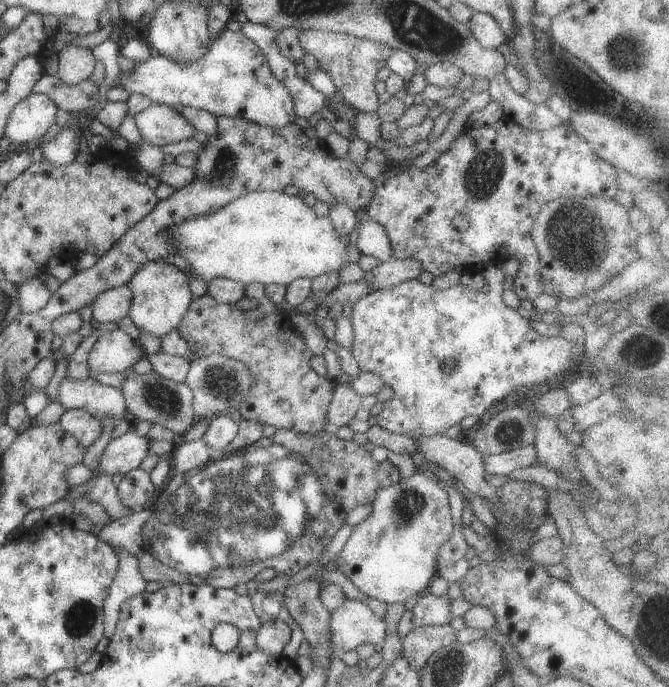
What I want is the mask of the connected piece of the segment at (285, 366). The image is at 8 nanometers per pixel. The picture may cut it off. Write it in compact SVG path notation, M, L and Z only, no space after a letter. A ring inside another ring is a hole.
M252 284L252 290L260 292L260 306L253 310L240 310L235 303L220 303L209 294L196 298L177 331L201 356L218 352L246 362L254 376L254 386L250 388L248 398L240 404L243 419L270 425L276 430L310 436L331 430L330 425L324 422L324 416L332 401L336 382L312 370L310 360L313 354L306 346L302 332L292 321L295 313L270 302L262 286Z

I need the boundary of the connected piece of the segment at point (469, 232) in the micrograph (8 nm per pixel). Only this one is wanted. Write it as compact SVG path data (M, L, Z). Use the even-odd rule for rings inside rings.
M505 116L494 124L468 125L430 166L422 170L408 166L394 175L384 172L374 180L374 184L376 192L370 198L366 214L370 221L378 222L386 230L392 246L392 259L412 258L420 262L423 271L438 277L457 267L482 272L491 261L516 258L520 270L511 290L520 301L531 302L544 294L538 268L539 248L536 240L532 239L538 212L548 202L562 197L613 199L619 191L616 170L598 158L590 144L575 134L567 123L546 131L534 131ZM458 215L468 216L469 227L466 230L458 231L451 226Z

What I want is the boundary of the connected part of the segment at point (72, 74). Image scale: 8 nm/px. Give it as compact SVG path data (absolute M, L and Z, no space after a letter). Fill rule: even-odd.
M74 44L64 46L58 54L59 68L56 76L66 84L75 86L89 79L95 70L96 58L91 50Z

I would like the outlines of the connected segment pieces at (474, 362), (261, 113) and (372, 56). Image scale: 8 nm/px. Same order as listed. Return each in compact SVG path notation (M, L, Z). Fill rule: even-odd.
M409 279L395 286L384 288L382 290L373 290L367 296L364 296L360 302L356 302L353 306L354 311L351 317L351 324L354 330L354 344L352 344L352 356L358 361L358 365L363 373L374 372L382 378L382 382L386 386L390 386L393 390L393 396L390 400L383 404L380 414L376 416L378 425L389 432L408 435L416 440L422 436L434 436L434 434L445 434L448 428L459 424L463 418L470 415L479 418L486 417L492 410L498 406L508 404L511 396L518 390L528 388L529 386L539 386L546 388L552 379L564 377L566 382L575 375L574 370L582 362L585 342L582 340L568 341L559 336L542 336L533 330L527 320L522 318L516 310L509 308L503 302L503 296L498 292L481 292L463 286L461 284L452 286L448 290L436 290L435 287L426 286L417 279ZM446 360L454 360L454 368L450 372L444 372L444 362Z
M227 28L213 37L208 51L202 58L188 62L188 60L174 60L174 58L165 55L152 56L146 62L136 63L130 74L126 72L118 80L117 86L122 86L130 95L146 96L152 103L158 105L166 105L174 109L194 108L214 114L217 118L220 116L240 118L260 124L260 126L284 128L288 124L294 124L297 118L296 112L294 112L294 98L282 86L282 82L272 75L266 56L253 41L242 35L240 31L231 32Z
M300 32L300 47L308 55L314 56L319 68L332 76L332 81L338 91L337 95L358 112L372 114L380 108L379 95L376 93L376 74L386 65L388 56L392 56L394 49L386 44L356 38L344 33Z

